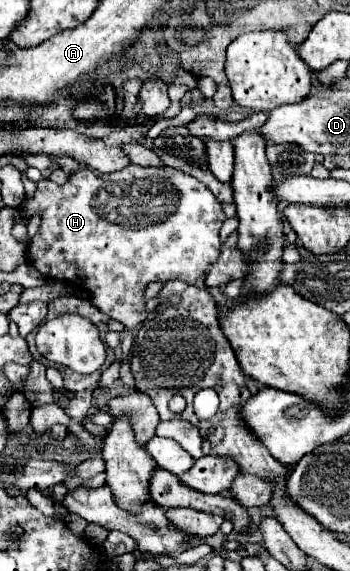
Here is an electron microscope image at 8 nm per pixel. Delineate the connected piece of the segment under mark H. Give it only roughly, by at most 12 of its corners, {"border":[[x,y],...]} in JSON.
{"border":[[173,167],[37,183],[27,251],[125,327],[195,285],[225,213]]}

